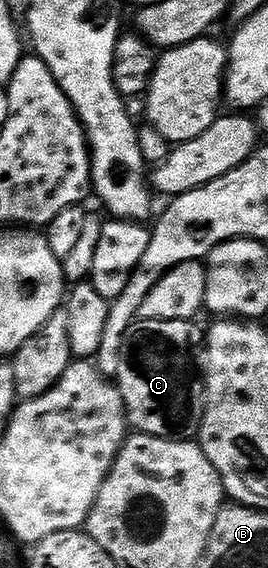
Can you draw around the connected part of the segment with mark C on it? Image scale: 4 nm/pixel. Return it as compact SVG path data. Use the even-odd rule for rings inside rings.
M137 320L126 332L122 344L122 364L115 381L120 388L124 409L133 431L155 438L192 440L199 435L200 421L204 415L204 380L199 365L188 366L192 358L192 345L196 342L196 330L191 321Z

